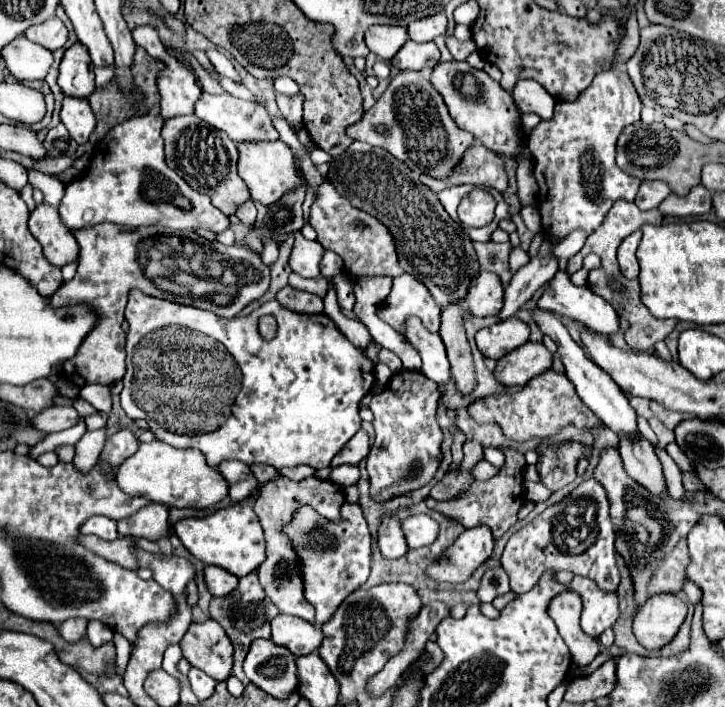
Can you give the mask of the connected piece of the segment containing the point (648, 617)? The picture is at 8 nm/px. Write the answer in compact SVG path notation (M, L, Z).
M656 594L638 608L634 616L634 634L648 650L668 644L686 618L686 604L674 594Z

